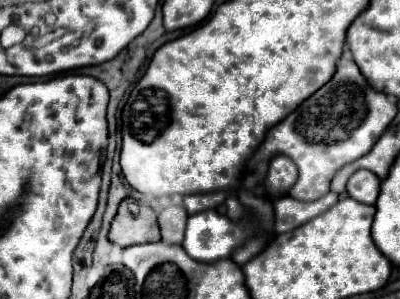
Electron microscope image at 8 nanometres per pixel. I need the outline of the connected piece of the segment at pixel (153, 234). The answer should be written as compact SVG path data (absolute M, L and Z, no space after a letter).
M123 200L113 218L108 238L121 248L145 242L159 242L157 214L149 206L137 206L135 200Z

